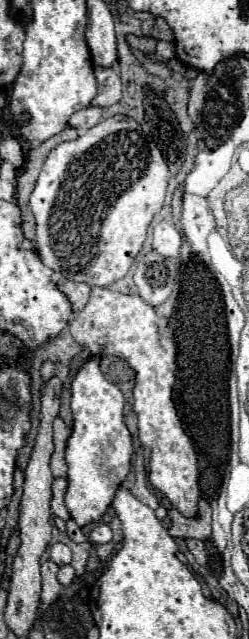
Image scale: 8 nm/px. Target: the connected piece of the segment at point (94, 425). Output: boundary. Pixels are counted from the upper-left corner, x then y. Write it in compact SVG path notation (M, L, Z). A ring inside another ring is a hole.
M99 356L87 360L71 382L71 412L75 422L65 452L69 466L69 488L65 504L79 528L85 528L87 524L99 520L105 514L107 506L113 502L119 484L129 472L133 456L131 434L123 418L125 398L115 384L105 380L99 370L99 360Z

